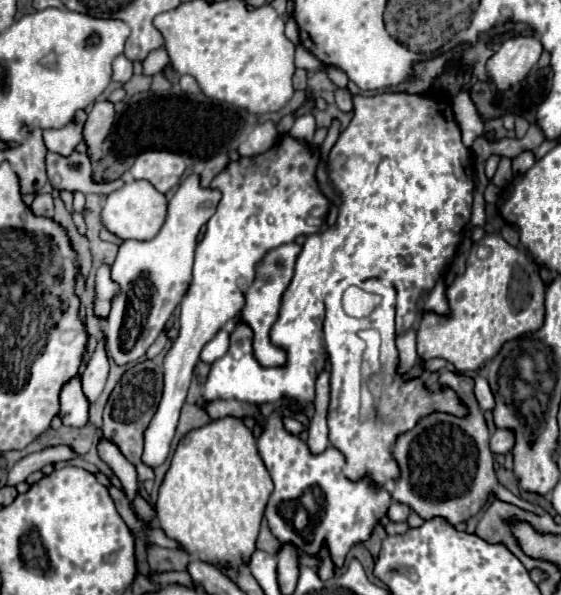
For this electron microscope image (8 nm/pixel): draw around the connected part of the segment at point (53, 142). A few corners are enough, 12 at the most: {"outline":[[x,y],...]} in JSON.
{"outline":[[85,112],[67,128],[43,132],[49,152],[71,156],[83,140]]}

